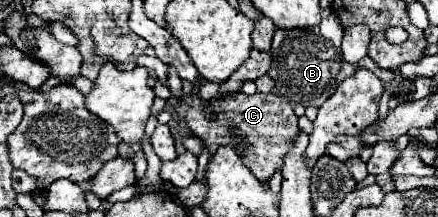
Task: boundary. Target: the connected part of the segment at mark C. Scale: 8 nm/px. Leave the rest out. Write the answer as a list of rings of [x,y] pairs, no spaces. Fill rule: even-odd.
[[[238,91],[236,95],[210,101],[200,99],[200,95],[186,95],[176,103],[176,111],[188,121],[192,133],[204,141],[210,155],[214,155],[218,147],[234,147],[244,165],[260,181],[270,181],[272,175],[282,169],[284,155],[292,149],[294,135],[298,135],[298,117],[290,101],[274,93],[244,95]]]

